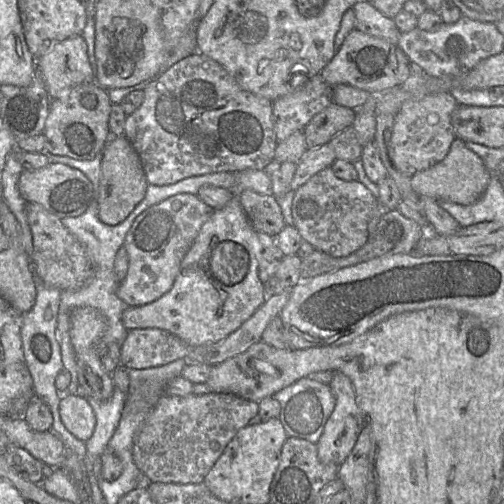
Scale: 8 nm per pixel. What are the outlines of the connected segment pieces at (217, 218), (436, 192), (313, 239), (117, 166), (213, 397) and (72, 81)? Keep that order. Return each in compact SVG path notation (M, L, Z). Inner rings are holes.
M237 195L222 209L213 210L191 248L184 256L172 288L159 299L128 307L121 317L127 330L158 328L184 341L191 348L218 342L238 329L266 301L265 284L258 273L256 230L250 223Z
M455 138L446 157L437 164L411 177L411 186L420 197L431 197L437 201L470 205L483 195L490 178L491 175L482 159L468 149L463 140Z
M327 167L295 191L292 203L294 226L302 239L316 250L332 257L346 257L368 240L368 224L378 204L373 194L359 181L344 181Z
M124 135L117 136L106 148L102 158L101 179L98 190L100 221L107 225L117 225L123 222L143 200L148 185L138 153Z
M210 392L187 396L162 395L144 420L133 445L133 459L151 483L200 484L235 434L258 414L258 402L233 394Z
M81 34L54 44L37 59L37 69L52 100L66 96L79 84L94 81L87 44Z

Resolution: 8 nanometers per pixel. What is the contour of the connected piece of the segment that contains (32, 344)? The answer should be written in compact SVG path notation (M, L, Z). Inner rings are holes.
M35 277L36 299L33 307L23 313L21 326L22 349L24 361L33 380L34 394L39 396L50 408L53 416L51 431L63 442L65 448L85 460L88 468L92 469L93 458L86 457L85 443L74 437L62 422L59 411L59 398L55 380L63 367L60 344L56 339L58 313L62 292L54 287L44 285Z

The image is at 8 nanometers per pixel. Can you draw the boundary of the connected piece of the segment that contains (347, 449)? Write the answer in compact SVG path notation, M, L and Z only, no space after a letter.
M334 371L333 378L328 385L335 397L335 407L327 419L324 430L316 443L317 455L319 461L324 464L340 466L354 447L358 435L365 425L365 418L357 404L354 387L344 373Z

